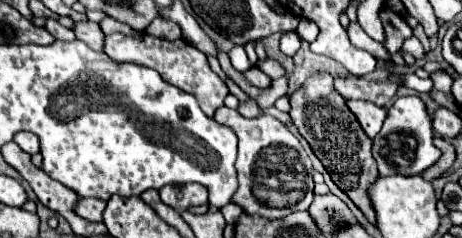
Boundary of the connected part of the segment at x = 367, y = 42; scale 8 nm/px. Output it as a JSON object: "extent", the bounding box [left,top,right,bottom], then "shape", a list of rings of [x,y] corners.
{"extent":[347,24,390,60],"shape":[[[350,24],[347,33],[350,42],[352,42],[356,48],[362,48],[362,50],[366,50],[366,52],[378,52],[378,58],[380,58],[380,60],[390,60],[390,52],[386,52],[384,44],[372,40],[372,38],[360,28],[360,24]]]}

